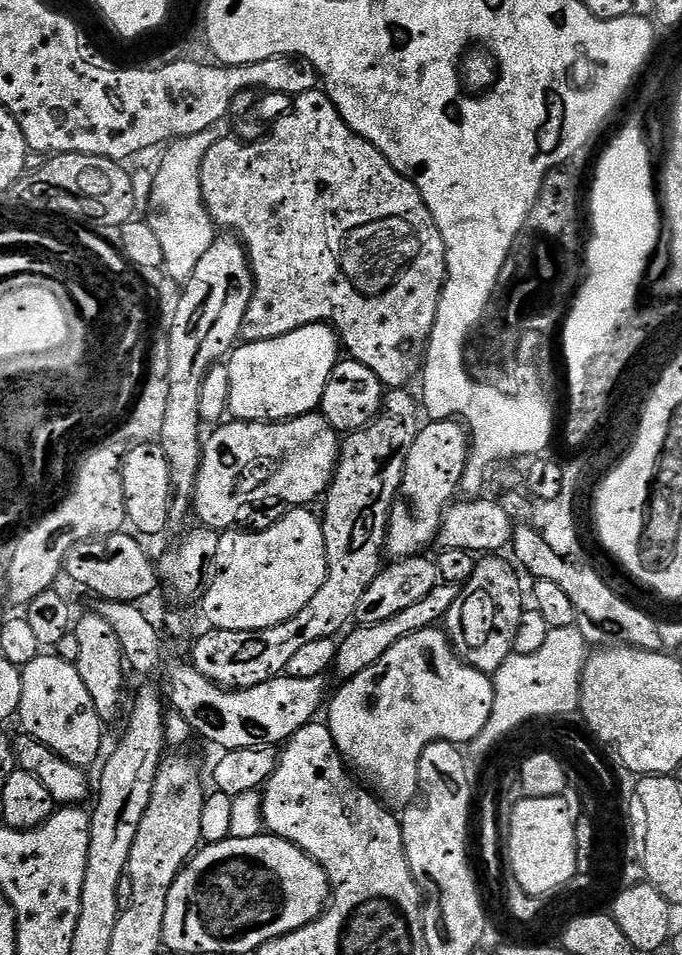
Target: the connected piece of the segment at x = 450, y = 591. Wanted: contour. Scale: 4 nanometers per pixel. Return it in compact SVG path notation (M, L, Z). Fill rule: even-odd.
M440 582L436 588L430 591L430 594L414 603L414 606L409 606L401 613L394 614L393 617L387 618L381 624L353 627L339 641L336 649L334 672L340 675L339 679L341 681L346 681L351 680L362 670L373 668L378 662L378 658L382 658L382 654L386 654L386 650L390 650L390 646L394 646L394 642L398 642L418 630L426 630L439 625L447 617L450 606L454 606L454 602L460 597L460 590L461 585Z

